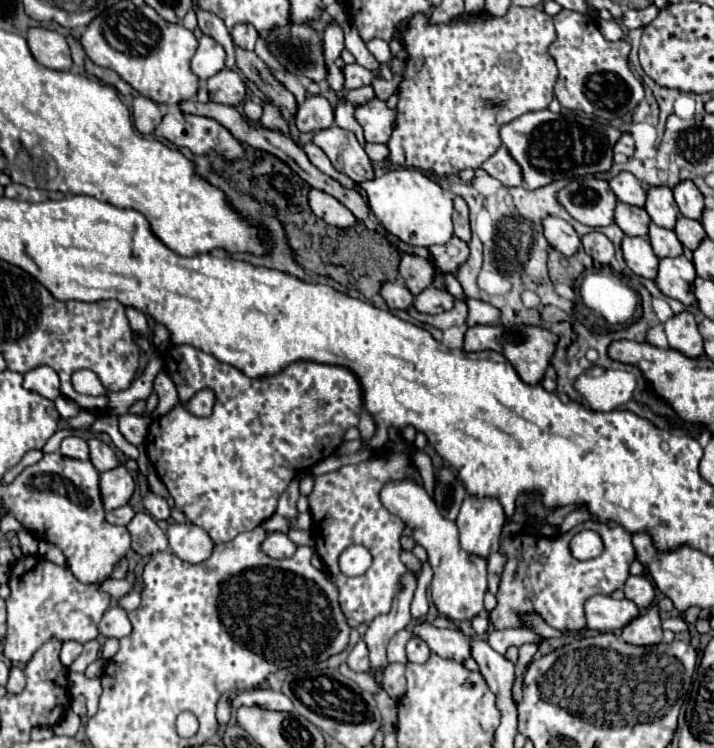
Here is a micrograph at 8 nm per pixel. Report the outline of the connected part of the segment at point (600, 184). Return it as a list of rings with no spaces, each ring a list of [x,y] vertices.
[[[585,176],[585,178],[575,178],[571,180],[559,194],[557,194],[559,202],[563,204],[563,208],[581,224],[591,226],[591,228],[599,228],[599,226],[609,226],[613,224],[613,210],[617,206],[617,196],[613,194],[613,190],[609,190],[609,182],[595,178],[595,176]]]

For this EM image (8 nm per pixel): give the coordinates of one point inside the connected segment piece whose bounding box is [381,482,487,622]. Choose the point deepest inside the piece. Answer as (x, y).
(459, 583)

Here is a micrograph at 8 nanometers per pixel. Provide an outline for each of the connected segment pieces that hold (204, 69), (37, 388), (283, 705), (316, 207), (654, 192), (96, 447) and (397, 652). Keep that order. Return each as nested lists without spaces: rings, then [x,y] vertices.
[[[211,36],[199,38],[199,48],[195,56],[191,58],[191,70],[201,78],[207,80],[213,74],[221,72],[225,68],[225,50],[221,44],[217,44]]]
[[[39,366],[39,368],[33,368],[25,374],[25,382],[23,382],[25,390],[29,392],[35,392],[47,400],[55,400],[61,396],[59,392],[59,376],[53,368],[49,366]]]
[[[263,688],[239,692],[233,704],[235,704],[235,708],[239,708],[239,706],[259,706],[259,708],[265,708],[265,710],[293,712],[293,702],[283,692],[263,690]]]
[[[321,190],[309,192],[309,204],[311,204],[311,210],[331,226],[349,228],[349,226],[357,224],[357,218],[337,198],[333,198]]]
[[[647,188],[647,202],[645,202],[645,210],[651,216],[651,220],[661,226],[661,228],[675,228],[679,210],[677,204],[673,202],[673,192],[669,188]]]
[[[97,438],[89,440],[89,456],[91,456],[91,462],[95,464],[95,468],[99,472],[107,472],[107,470],[113,470],[113,468],[121,466],[121,462],[115,456],[115,452],[107,444],[97,440]]]
[[[405,628],[405,630],[399,630],[389,640],[389,646],[387,646],[387,660],[389,662],[407,662],[407,658],[405,658],[405,644],[409,642],[411,636],[413,636],[413,632],[409,628]]]

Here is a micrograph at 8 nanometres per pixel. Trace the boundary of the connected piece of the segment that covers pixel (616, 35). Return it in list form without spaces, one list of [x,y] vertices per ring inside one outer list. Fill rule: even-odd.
[[[599,20],[597,26],[607,40],[621,40],[623,38],[623,30],[617,20]]]

